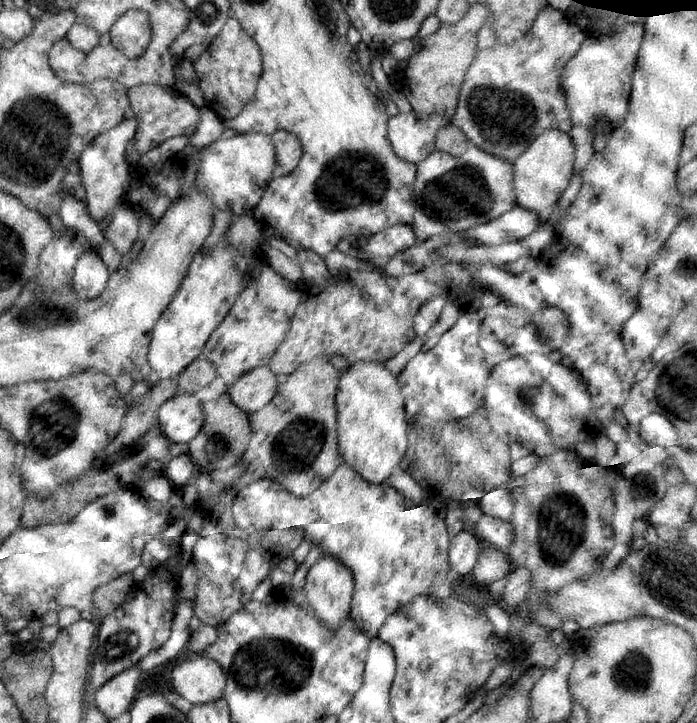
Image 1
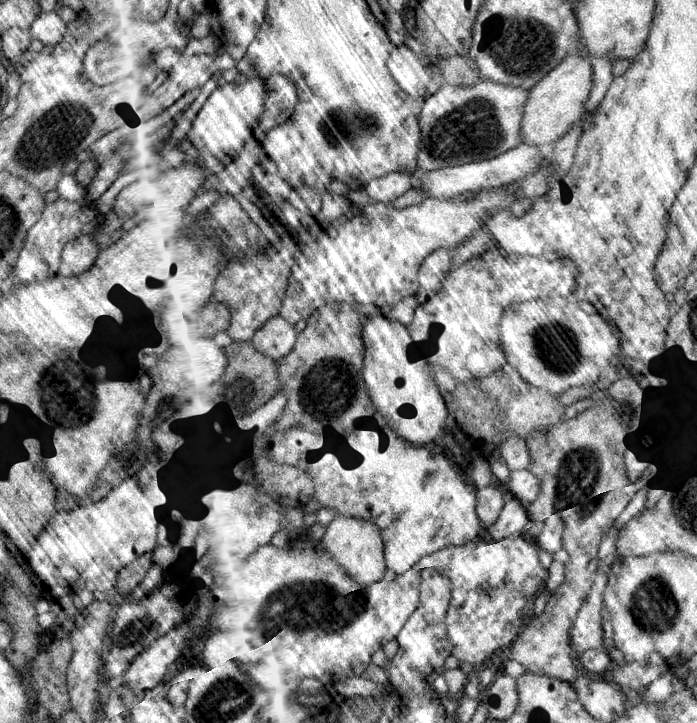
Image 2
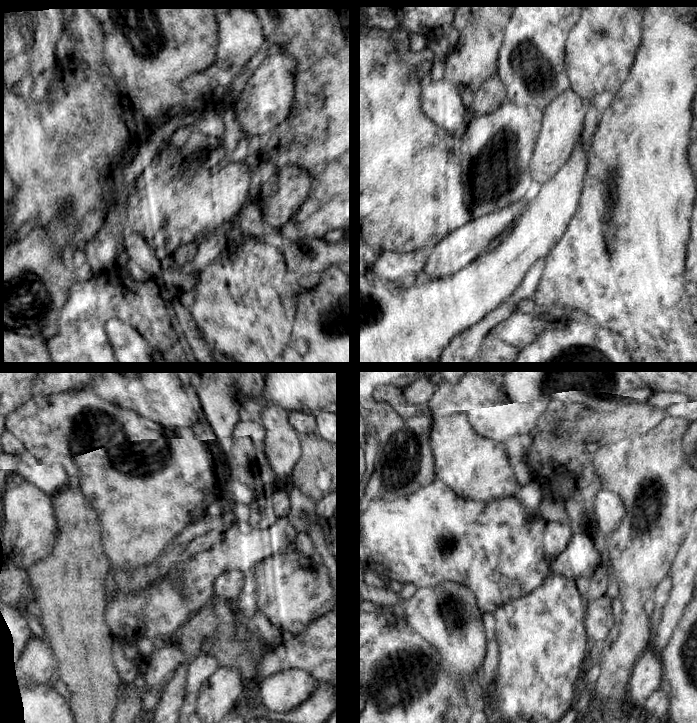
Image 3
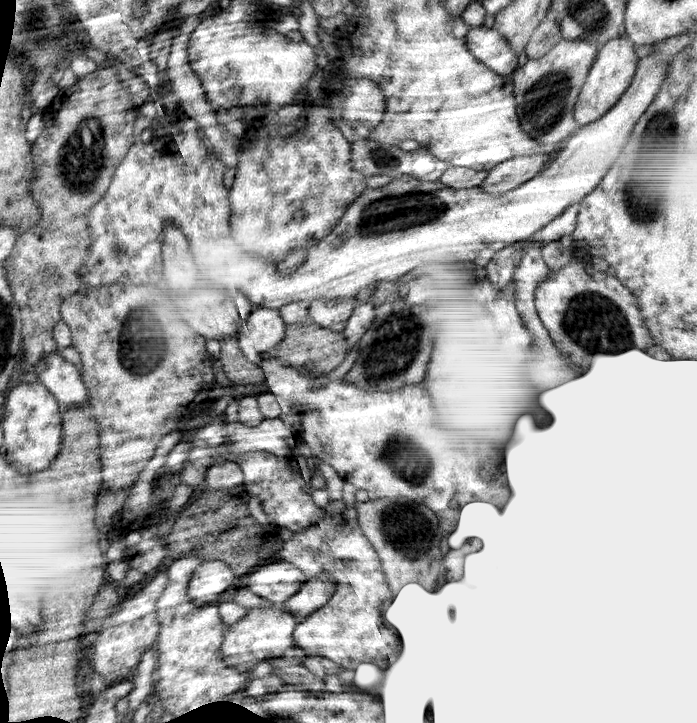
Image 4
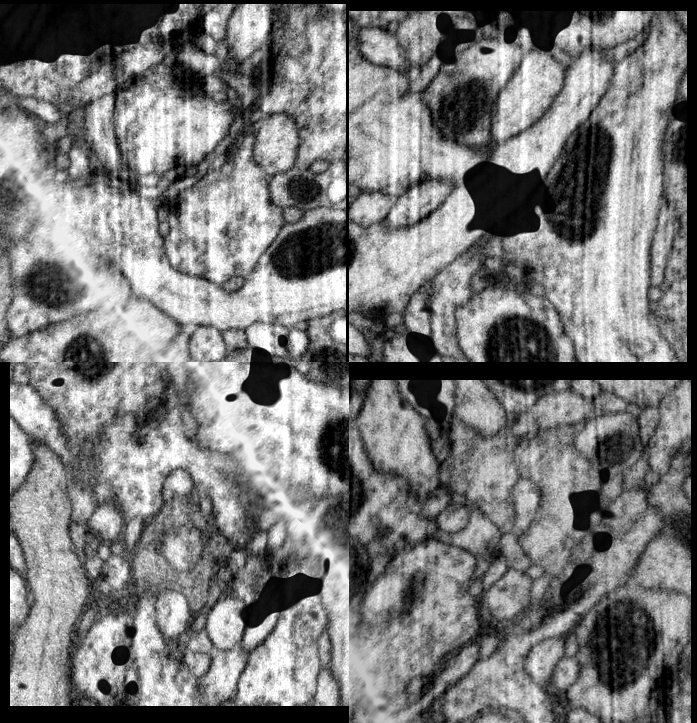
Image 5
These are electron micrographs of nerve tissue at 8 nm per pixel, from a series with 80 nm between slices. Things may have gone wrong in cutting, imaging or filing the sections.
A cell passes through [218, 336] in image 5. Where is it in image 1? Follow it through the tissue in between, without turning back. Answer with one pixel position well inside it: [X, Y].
[181, 418]

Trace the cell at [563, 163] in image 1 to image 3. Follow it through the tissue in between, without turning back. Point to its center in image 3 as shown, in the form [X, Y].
[563, 122]

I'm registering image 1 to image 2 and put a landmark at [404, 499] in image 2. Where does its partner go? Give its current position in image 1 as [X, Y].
[374, 548]

